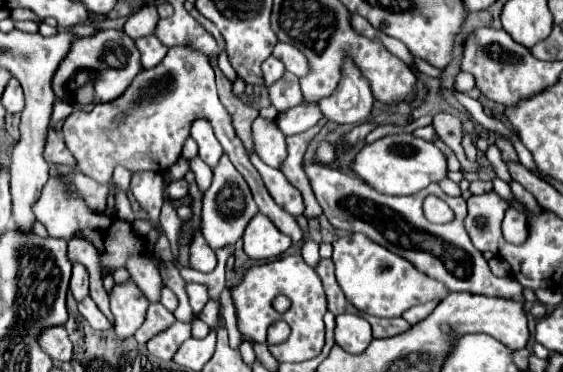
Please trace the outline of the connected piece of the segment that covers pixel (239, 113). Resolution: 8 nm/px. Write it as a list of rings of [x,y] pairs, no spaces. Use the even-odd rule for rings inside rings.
[[[214,58],[214,66],[216,66],[214,70],[216,70],[216,84],[218,84],[220,102],[224,104],[224,108],[232,116],[232,126],[236,130],[236,136],[244,142],[244,146],[248,148],[248,152],[254,152],[254,142],[252,142],[252,136],[250,136],[250,122],[258,116],[258,110],[250,108],[238,96],[234,96],[232,82],[220,72],[220,68],[216,64],[216,58]]]

